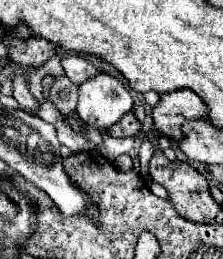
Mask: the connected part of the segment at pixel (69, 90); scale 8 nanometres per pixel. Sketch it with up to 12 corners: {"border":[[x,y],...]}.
{"border":[[67,76],[55,78],[47,100],[73,114],[77,86]]}

